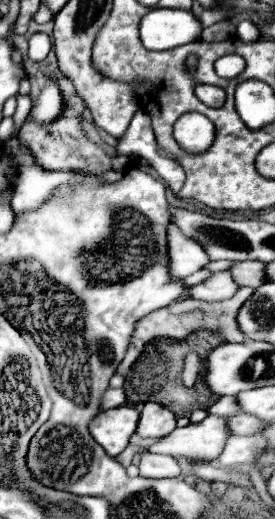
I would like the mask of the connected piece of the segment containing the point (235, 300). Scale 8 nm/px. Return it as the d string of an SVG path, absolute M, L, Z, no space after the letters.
M238 288L238 292L228 298L228 300L222 300L222 302L204 302L204 300L196 300L196 298L180 298L176 300L174 304L166 306L166 308L160 308L160 310L154 310L150 312L148 316L140 318L136 322L136 328L134 328L134 334L130 338L130 346L128 346L128 352L124 356L124 360L120 362L116 374L126 374L128 368L136 362L136 358L142 354L144 346L152 340L158 340L158 338L172 338L172 340L184 340L188 334L192 332L198 332L198 330L208 330L208 332L216 332L224 342L242 342L244 340L244 334L238 330L238 324L236 324L236 312L240 310L240 304L244 304L244 300L248 300L248 296L252 294L254 290L252 288Z

